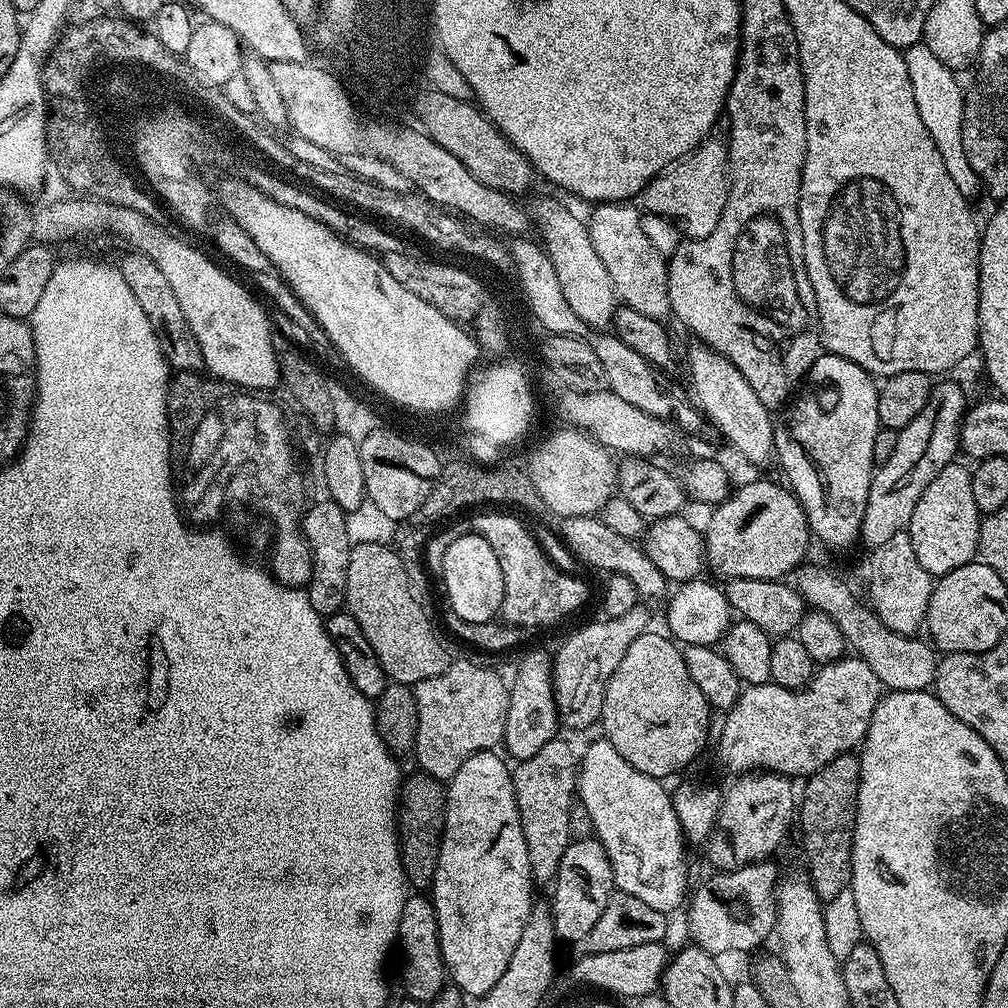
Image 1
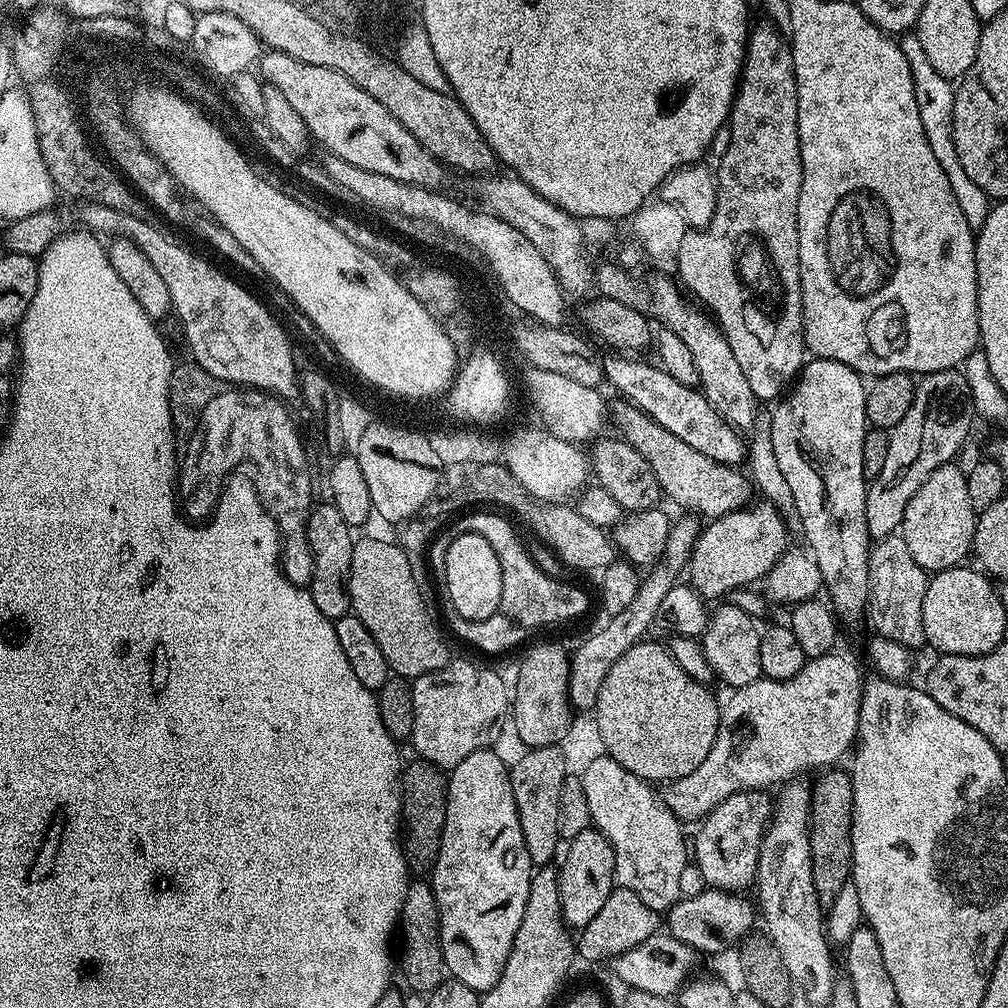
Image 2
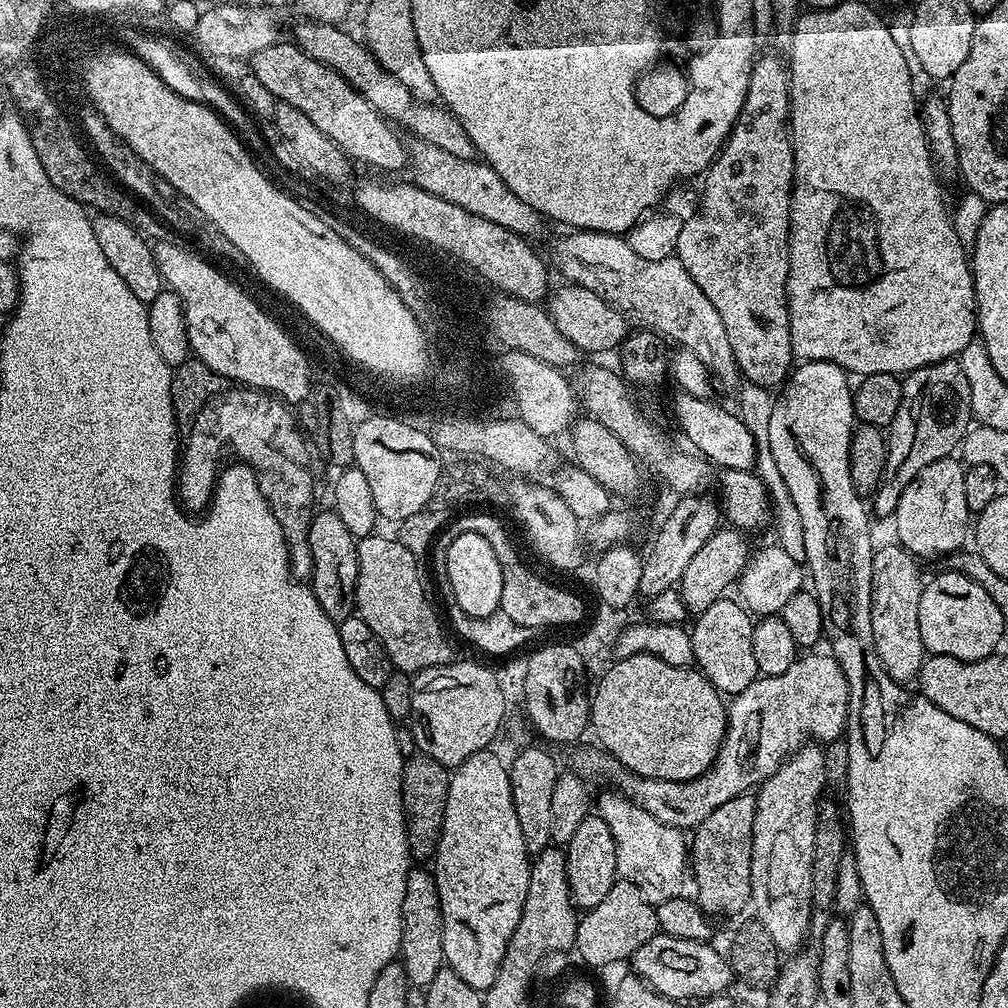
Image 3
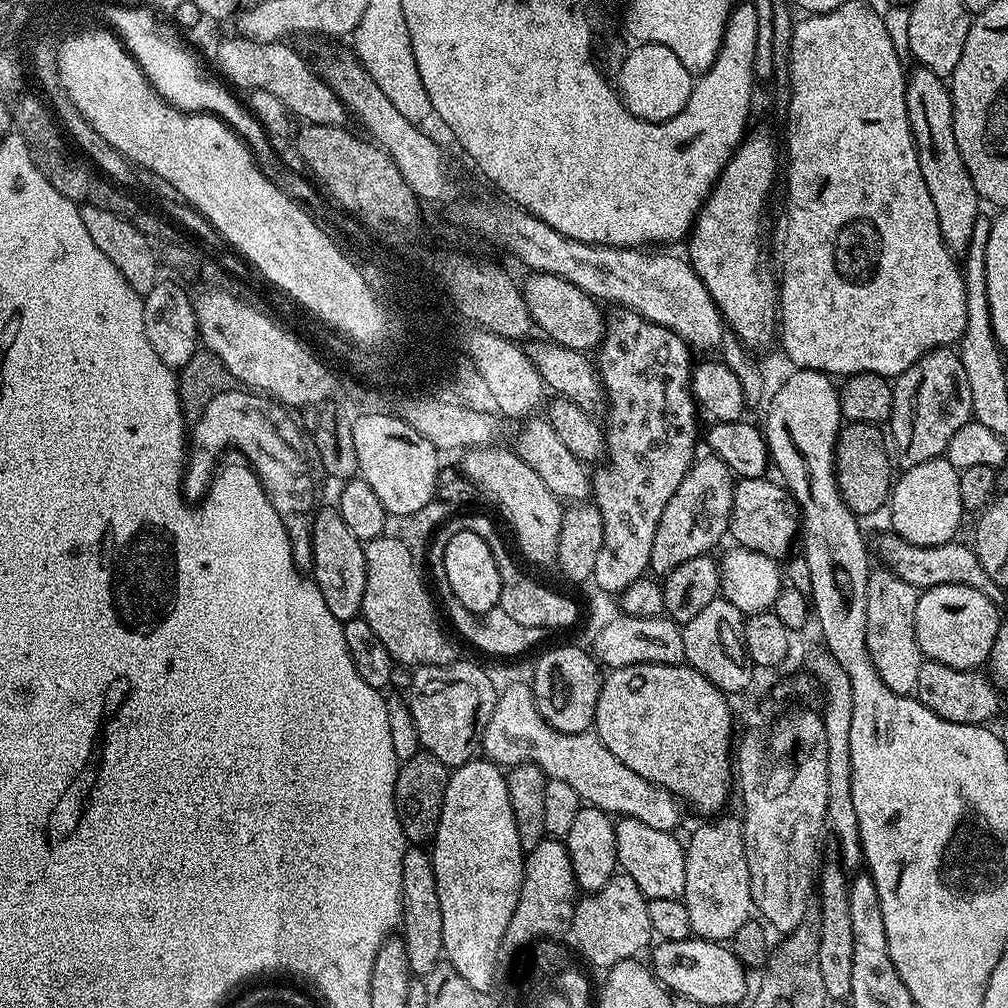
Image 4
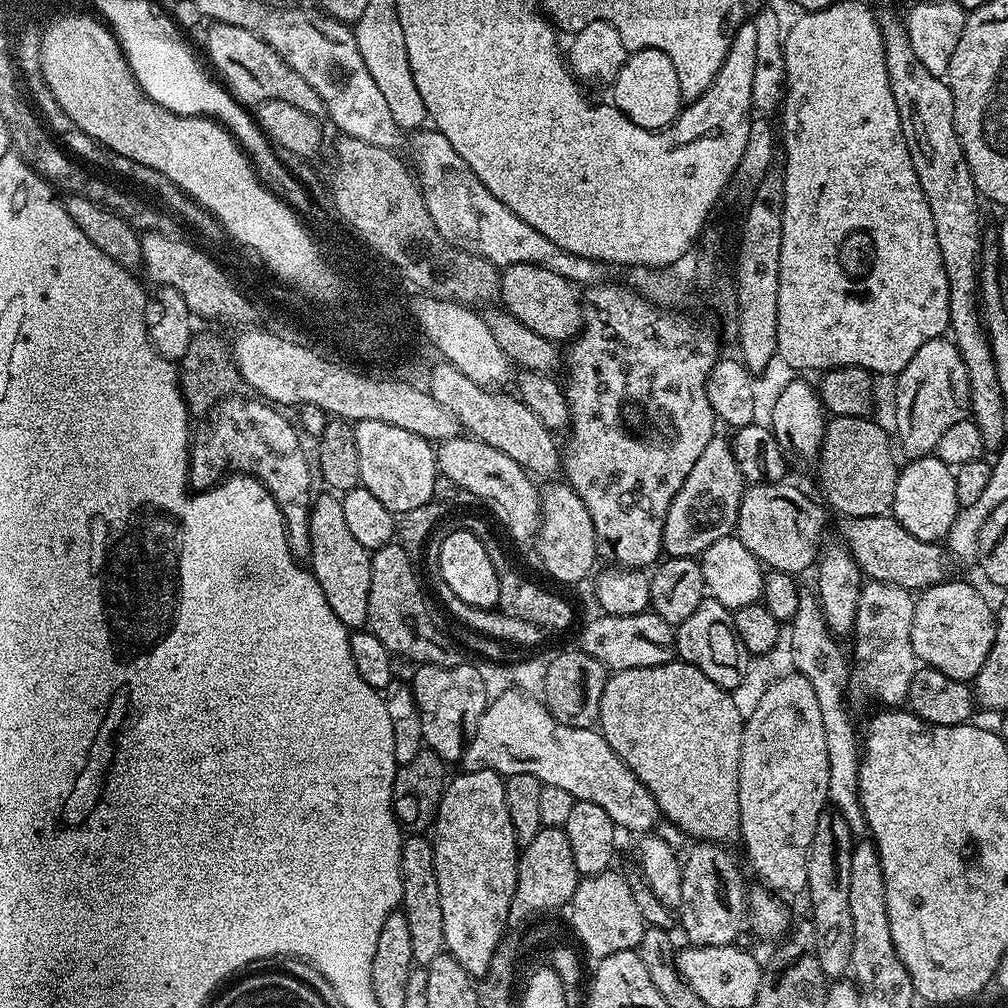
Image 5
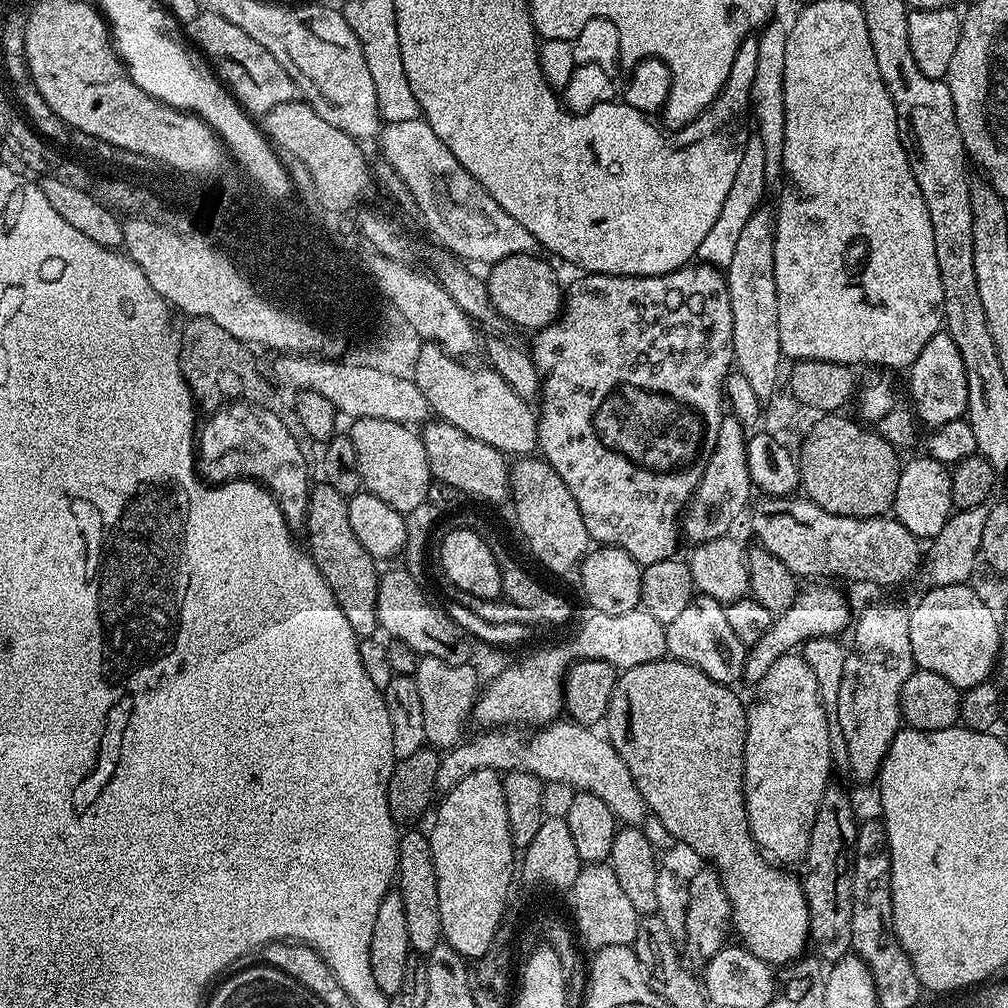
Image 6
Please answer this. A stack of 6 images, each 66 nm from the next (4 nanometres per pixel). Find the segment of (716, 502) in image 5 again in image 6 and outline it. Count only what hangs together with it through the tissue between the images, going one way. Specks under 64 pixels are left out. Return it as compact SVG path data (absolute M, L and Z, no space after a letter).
M733 414L725 415L724 421L718 426L718 442L714 442L714 450L706 462L706 470L682 513L682 536L685 541L692 540L691 543L697 545L729 535L733 531L732 527L743 514L748 499L754 496L746 462L747 449L746 427Z

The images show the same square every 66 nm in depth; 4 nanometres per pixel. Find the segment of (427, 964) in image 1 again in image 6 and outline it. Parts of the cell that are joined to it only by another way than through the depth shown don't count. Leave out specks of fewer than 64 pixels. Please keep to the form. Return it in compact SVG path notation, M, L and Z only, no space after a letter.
M422 831L408 832L399 837L396 845L396 875L402 906L406 910L406 930L410 933L410 946L416 954L426 954L442 942L442 914L438 914L438 878L434 874L434 858L430 842Z

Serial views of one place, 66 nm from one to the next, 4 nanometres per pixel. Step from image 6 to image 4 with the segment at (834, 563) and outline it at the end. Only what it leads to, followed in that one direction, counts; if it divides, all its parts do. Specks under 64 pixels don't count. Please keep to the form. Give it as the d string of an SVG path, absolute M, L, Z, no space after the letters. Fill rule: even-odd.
M759 476L735 481L732 490L732 517L728 523L728 530L731 539L736 539L733 541L739 547L749 548L758 554L766 554L773 558L784 558L793 551L792 539L795 536L797 539L801 531L802 517L787 487L775 479L768 479ZM887 535L880 540L883 567L891 568L898 574L898 578L902 578L902 582L910 582L910 586L914 586L917 590L943 584L965 584L977 588L979 592L986 594L986 598L994 602L999 601L999 596L1002 596L1002 589L998 586L998 582L994 582L994 578L990 578L990 574L982 570L976 557L975 547L971 543L960 544L959 539L954 539L938 546L918 546L906 542L901 536Z

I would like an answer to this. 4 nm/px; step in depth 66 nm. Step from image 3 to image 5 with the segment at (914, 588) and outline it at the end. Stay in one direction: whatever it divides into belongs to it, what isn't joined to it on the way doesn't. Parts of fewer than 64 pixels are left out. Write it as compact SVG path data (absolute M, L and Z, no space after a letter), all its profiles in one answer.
M868 580L860 590L854 629L856 645L852 652L850 648L854 661L850 680L855 691L857 688L862 695L881 700L884 706L900 706L907 701L910 682L918 667L912 645L915 604L913 593L902 586Z

